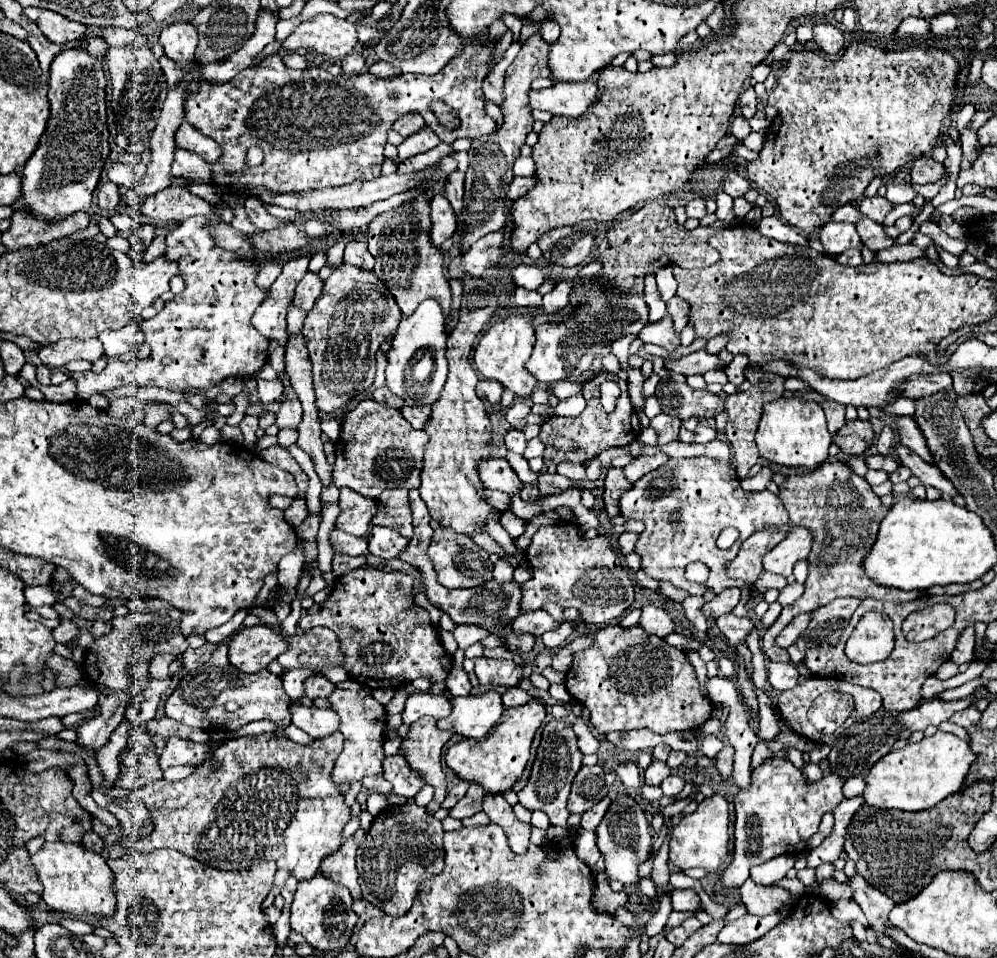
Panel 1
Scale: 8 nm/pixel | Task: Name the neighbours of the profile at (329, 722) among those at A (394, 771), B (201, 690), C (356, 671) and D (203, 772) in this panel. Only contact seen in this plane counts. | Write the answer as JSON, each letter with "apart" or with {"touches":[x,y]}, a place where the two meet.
{"A":"apart","B":{"touches":[290,713]},"C":"apart","D":{"touches":[326,735]}}

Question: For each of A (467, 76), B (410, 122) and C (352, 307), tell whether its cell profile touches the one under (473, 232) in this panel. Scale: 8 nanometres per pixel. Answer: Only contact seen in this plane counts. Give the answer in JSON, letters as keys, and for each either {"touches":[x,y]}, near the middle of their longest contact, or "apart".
{"A":{"touches":[484,135]},"B":"apart","C":"apart"}

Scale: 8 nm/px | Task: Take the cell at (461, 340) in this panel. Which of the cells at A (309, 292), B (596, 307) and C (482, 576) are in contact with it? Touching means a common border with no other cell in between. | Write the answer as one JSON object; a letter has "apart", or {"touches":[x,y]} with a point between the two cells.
{"A":"apart","B":"apart","C":{"touches":[455,532]}}

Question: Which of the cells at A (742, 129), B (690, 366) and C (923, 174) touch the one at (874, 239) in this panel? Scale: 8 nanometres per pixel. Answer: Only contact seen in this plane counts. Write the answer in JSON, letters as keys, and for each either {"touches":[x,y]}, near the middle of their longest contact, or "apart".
{"A":"apart","B":"apart","C":"apart"}

